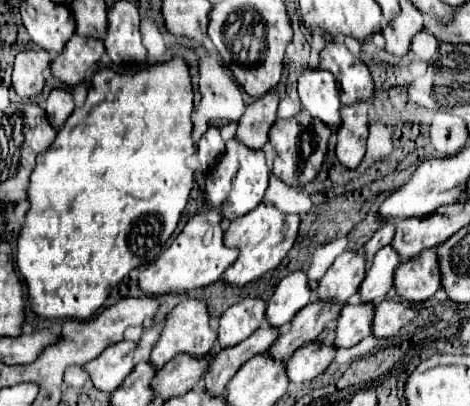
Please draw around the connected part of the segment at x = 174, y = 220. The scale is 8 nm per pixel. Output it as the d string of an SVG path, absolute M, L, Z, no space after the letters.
M174 56L172 60L162 62L162 64L148 64L134 74L130 74L130 72L120 74L119 71L116 72L112 68L100 68L92 76L86 102L68 116L68 120L62 126L62 130L58 132L54 144L38 156L38 160L36 160L38 164L30 176L30 186L28 186L30 210L28 210L26 224L24 224L20 238L18 238L16 264L28 284L30 308L38 316L42 316L42 318L80 318L80 320L90 318L104 304L110 290L130 270L154 260L162 252L164 244L168 242L168 238L172 236L172 232L178 226L178 220L182 216L182 210L186 208L190 190L194 186L194 170L188 166L188 158L196 152L196 144L192 138L192 132L194 132L192 110L194 110L194 94L192 94L192 82L190 82L190 66L180 56Z

